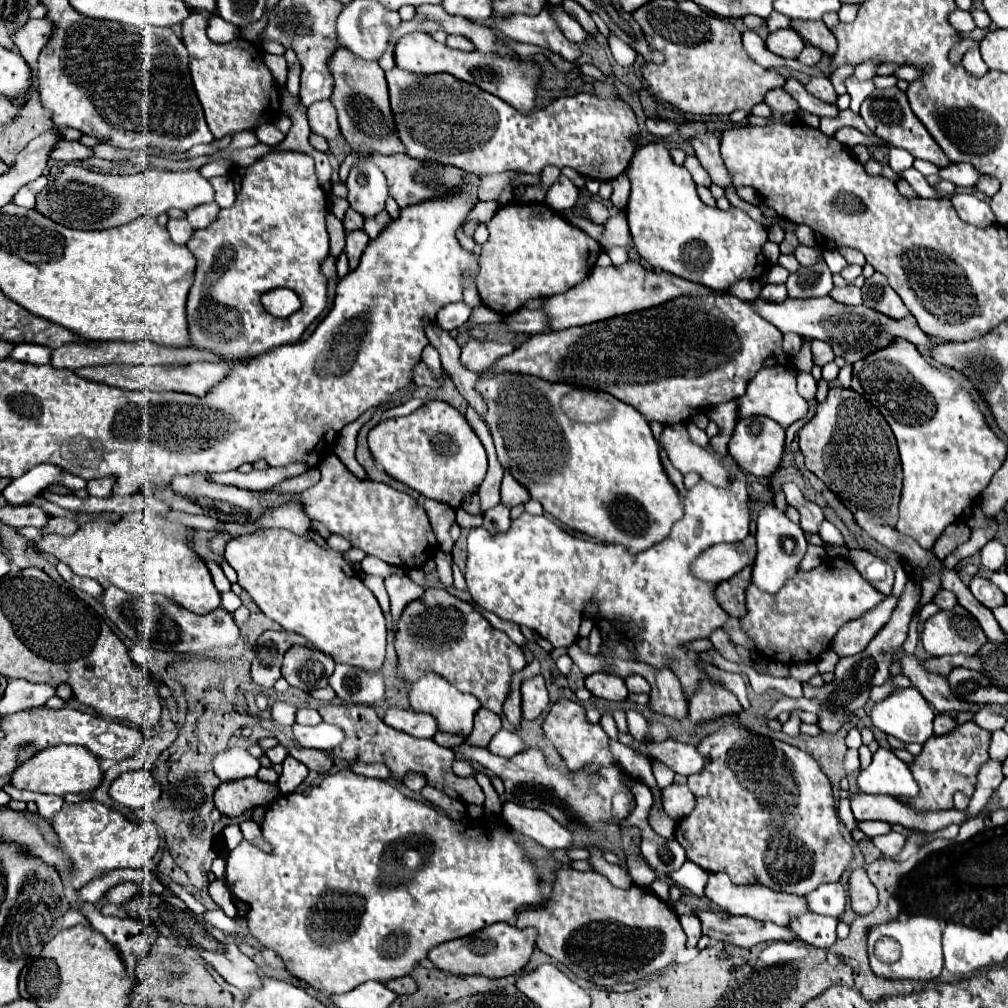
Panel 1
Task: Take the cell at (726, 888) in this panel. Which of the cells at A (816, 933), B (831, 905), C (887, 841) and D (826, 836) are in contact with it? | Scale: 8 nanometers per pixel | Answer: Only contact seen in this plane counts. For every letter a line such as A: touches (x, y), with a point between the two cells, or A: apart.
A: touches (797, 915)
B: touches (807, 903)
C: apart
D: touches (755, 884)

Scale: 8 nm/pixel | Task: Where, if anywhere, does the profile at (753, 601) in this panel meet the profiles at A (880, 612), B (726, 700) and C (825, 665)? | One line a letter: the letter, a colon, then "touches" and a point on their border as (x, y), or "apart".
A: touches (854, 618)
B: apart
C: touches (821, 654)

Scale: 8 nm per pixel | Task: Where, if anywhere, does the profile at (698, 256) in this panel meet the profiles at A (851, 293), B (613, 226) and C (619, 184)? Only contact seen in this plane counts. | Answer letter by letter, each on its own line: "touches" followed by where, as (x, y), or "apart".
A: apart
B: touches (628, 226)
C: touches (629, 189)

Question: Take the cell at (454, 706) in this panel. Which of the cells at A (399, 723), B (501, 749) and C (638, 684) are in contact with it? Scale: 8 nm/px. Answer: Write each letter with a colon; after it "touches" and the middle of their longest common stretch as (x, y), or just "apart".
A: touches (428, 714)
B: apart
C: apart

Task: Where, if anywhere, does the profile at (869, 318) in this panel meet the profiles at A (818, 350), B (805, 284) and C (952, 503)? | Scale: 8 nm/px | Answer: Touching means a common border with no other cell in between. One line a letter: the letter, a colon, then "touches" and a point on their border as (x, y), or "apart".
A: touches (828, 344)
B: touches (807, 298)
C: touches (887, 346)

